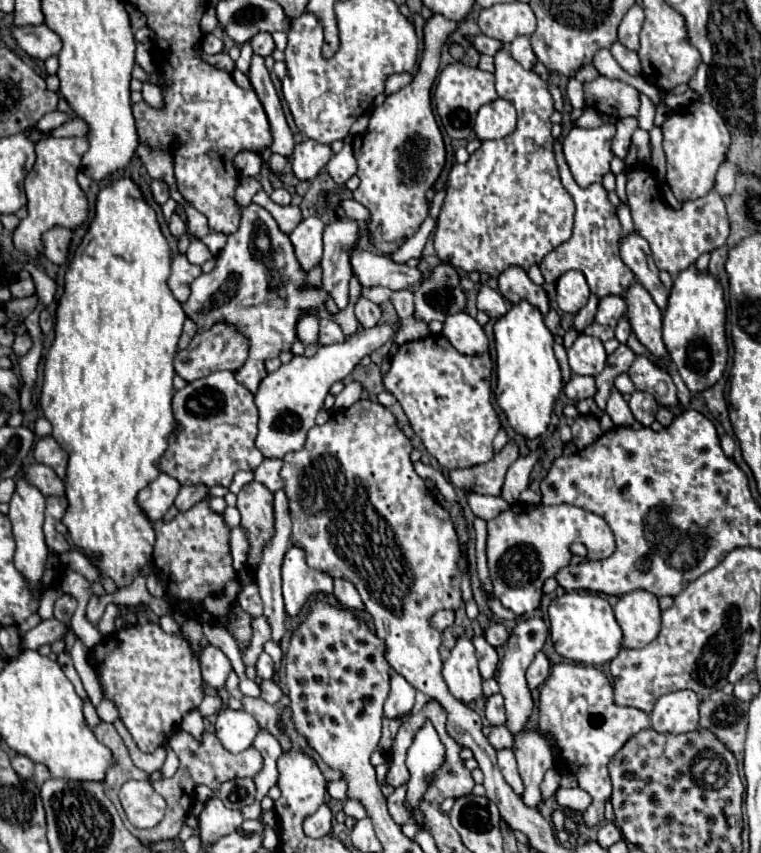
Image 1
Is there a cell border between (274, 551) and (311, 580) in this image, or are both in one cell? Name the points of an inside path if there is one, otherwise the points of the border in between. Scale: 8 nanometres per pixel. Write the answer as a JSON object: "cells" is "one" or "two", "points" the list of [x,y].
{"cells":"two","points":[[287,615],[283,598],[281,568],[284,560],[284,555],[286,554],[286,551],[288,551],[289,546],[291,546],[291,544]]}

